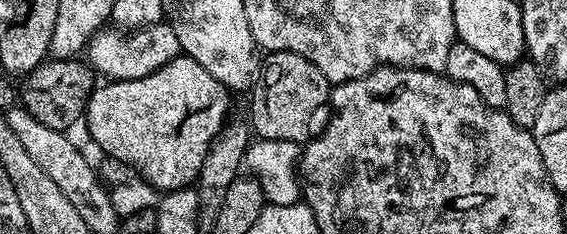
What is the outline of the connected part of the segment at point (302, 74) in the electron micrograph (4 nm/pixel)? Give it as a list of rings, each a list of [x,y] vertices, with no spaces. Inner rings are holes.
[[[272,51],[265,58],[260,67],[258,92],[257,87],[253,92],[254,108],[248,116],[253,134],[258,139],[287,139],[305,145],[322,132],[332,114],[328,106],[332,85],[324,73],[320,73],[308,57],[300,57],[300,53]]]

